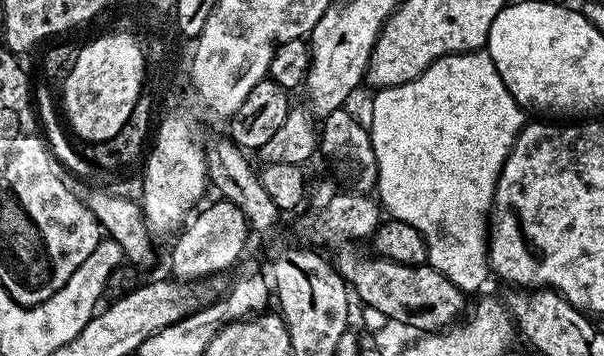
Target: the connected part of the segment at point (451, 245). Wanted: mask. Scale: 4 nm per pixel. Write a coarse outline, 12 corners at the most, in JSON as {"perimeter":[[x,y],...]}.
{"perimeter":[[485,50],[377,92],[377,198],[464,293],[524,126]]}

